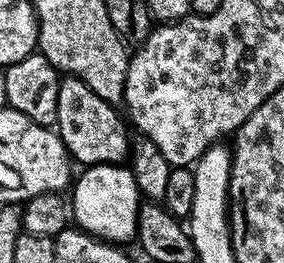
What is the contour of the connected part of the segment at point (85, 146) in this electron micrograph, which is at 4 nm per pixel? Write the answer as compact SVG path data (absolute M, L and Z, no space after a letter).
M65 75L58 86L58 114L54 125L69 157L77 165L119 164L130 156L130 135L124 129L126 120L113 105L108 104L86 82L76 76Z

